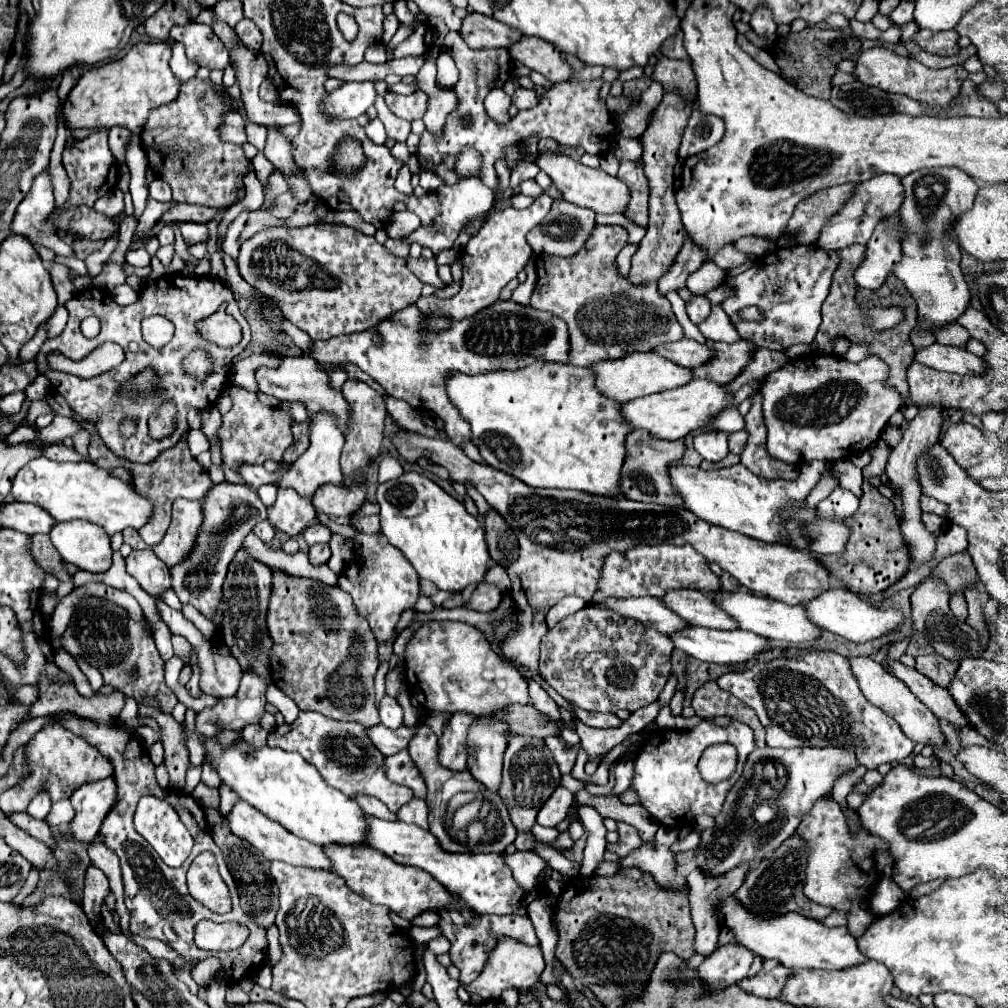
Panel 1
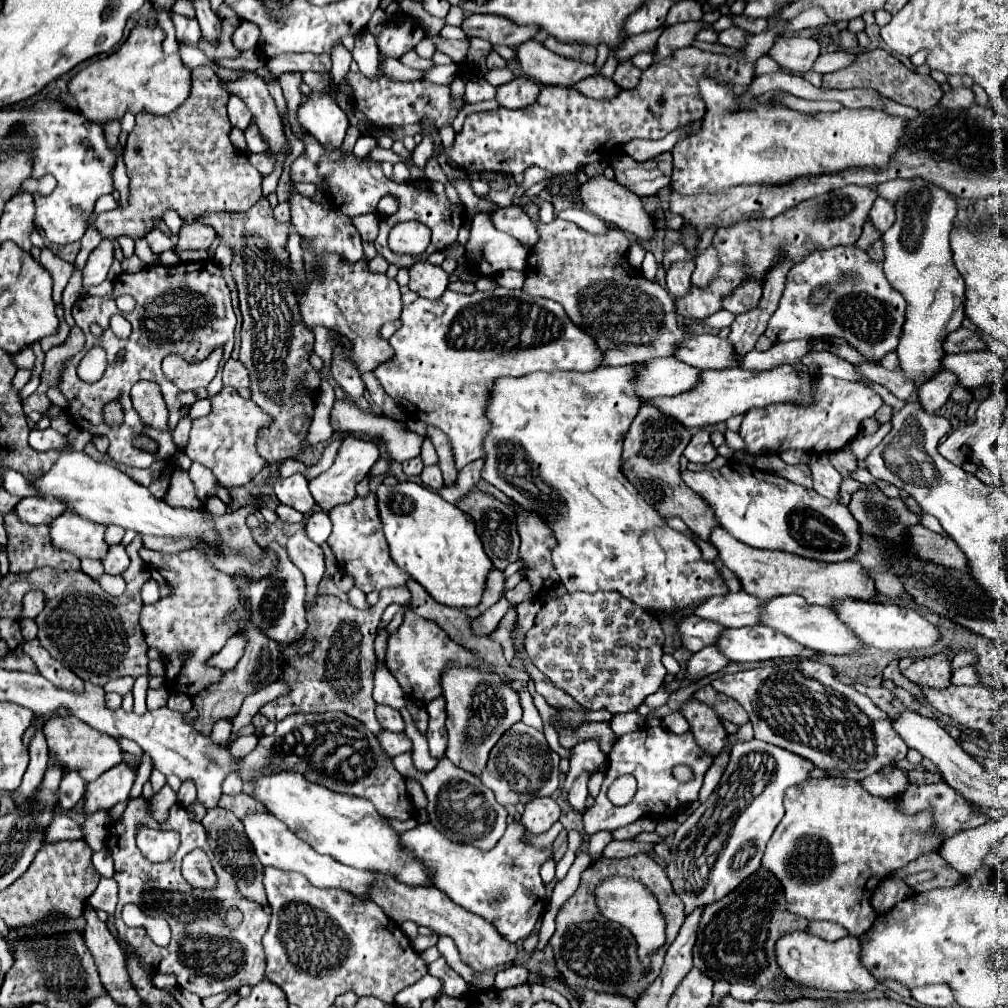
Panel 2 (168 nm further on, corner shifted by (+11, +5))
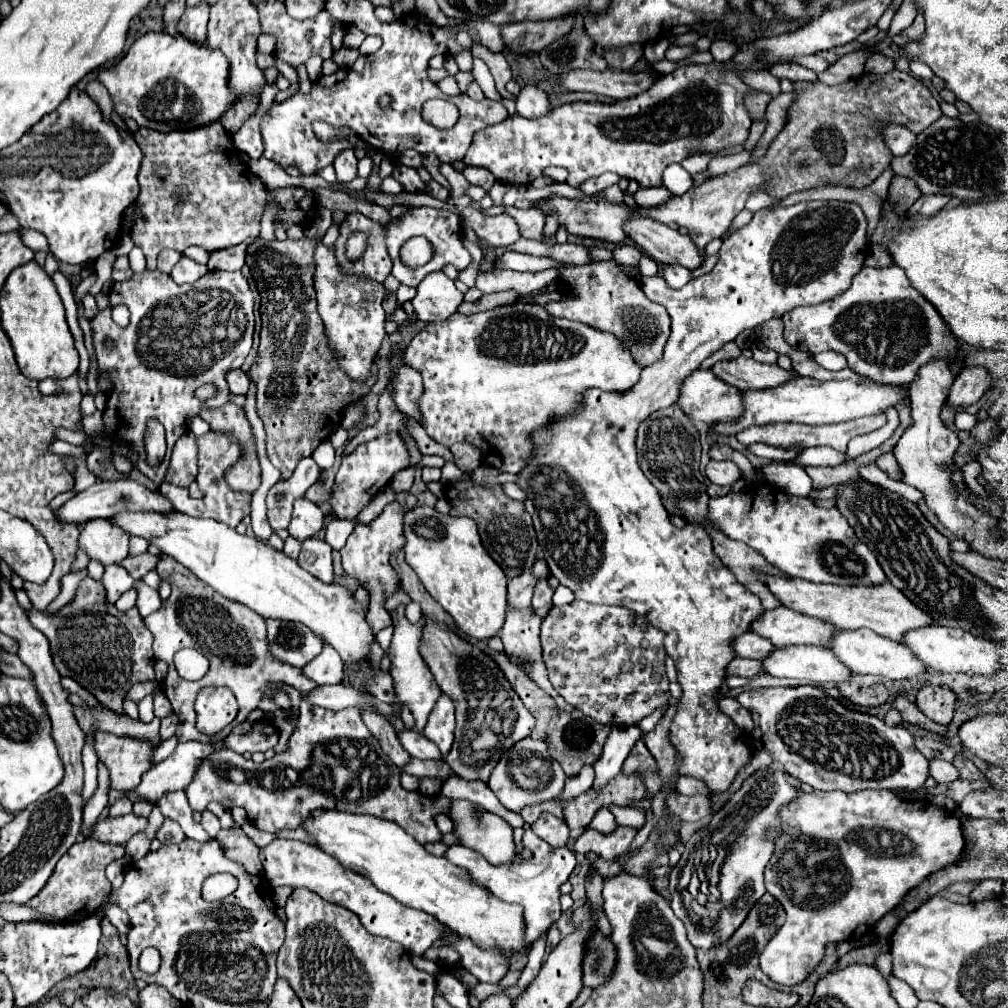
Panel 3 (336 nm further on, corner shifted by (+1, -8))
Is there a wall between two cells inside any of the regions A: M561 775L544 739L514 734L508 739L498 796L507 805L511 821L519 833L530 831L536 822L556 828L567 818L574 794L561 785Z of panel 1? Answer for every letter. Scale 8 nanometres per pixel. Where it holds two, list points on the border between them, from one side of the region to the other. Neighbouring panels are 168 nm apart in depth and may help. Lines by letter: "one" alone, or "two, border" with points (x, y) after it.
A: two, border (561, 786), (553, 792), (538, 810), (535, 818), (536, 821)

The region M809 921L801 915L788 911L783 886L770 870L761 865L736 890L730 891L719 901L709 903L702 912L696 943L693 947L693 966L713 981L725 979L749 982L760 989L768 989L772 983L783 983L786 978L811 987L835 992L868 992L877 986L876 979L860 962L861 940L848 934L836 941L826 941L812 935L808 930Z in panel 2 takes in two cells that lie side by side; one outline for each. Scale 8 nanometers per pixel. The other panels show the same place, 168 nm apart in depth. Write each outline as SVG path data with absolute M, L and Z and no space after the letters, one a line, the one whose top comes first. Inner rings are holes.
M761 865L736 890L705 906L693 947L693 966L713 981L743 981L768 989L772 983L783 983L787 978L776 964L775 943L781 935L807 931L808 926L808 919L788 911L780 879Z
M808 931L781 935L775 943L776 964L787 978L811 987L835 992L868 992L877 986L876 979L860 962L861 940L848 934L836 941L826 941Z

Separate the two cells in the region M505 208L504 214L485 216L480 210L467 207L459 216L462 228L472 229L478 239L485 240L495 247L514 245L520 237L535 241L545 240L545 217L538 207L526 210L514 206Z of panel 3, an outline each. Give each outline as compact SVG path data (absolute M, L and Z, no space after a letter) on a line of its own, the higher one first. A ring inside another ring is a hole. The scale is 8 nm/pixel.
M505 206L504 213L513 218L518 224L520 237L535 241L545 240L543 230L545 217L539 208L518 209L514 206Z
M467 207L459 217L462 228L472 229L478 239L485 240L495 247L511 246L520 239L518 224L506 213L485 216L480 210Z

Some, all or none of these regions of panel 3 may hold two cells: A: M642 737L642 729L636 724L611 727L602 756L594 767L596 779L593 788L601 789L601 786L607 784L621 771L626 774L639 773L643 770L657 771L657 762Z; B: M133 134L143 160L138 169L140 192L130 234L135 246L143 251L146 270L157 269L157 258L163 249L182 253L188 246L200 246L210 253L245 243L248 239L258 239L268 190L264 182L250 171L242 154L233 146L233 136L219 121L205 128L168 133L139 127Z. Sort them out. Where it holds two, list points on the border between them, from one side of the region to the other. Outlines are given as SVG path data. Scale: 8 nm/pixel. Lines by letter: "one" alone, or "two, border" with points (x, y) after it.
A: two, border (641, 739), (630, 749), (621, 766), (622, 770)
B: one

